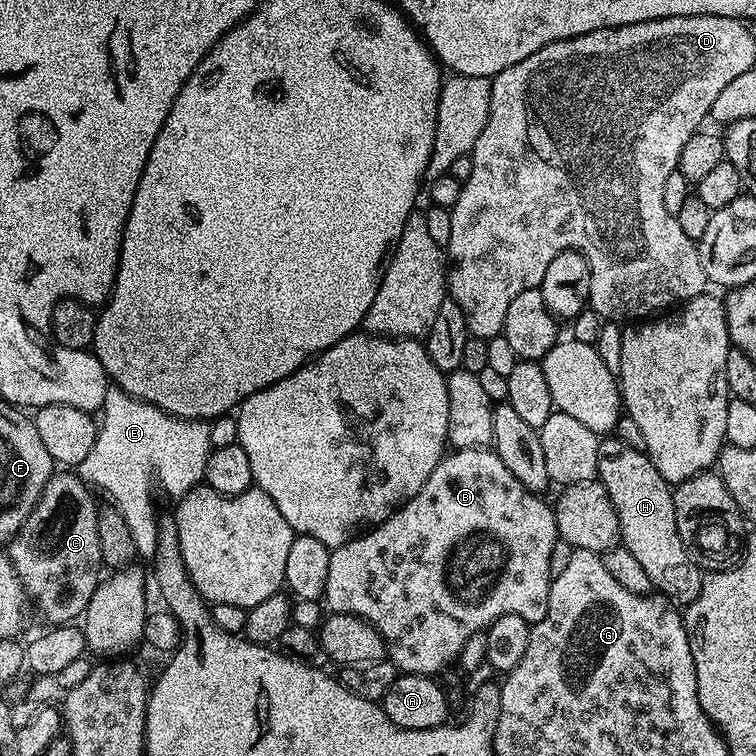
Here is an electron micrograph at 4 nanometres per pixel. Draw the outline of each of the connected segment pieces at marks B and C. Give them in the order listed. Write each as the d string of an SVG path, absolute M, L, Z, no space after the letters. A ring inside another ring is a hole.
M491 447L457 448L449 451L444 459L434 466L434 474L426 478L422 490L414 494L392 515L365 531L347 540L341 548L332 549L330 558L330 574L326 574L326 590L322 597L323 603L334 612L349 612L361 616L366 622L375 626L384 639L384 650L387 659L396 665L401 673L413 672L419 676L432 676L440 672L448 663L455 661L460 655L462 646L466 646L466 638L483 632L495 620L502 618L502 614L518 614L518 618L525 620L529 626L542 622L546 618L548 609L548 595L552 585L552 571L550 570L550 554L554 550L558 539L555 510L551 503L544 501L543 495L526 490L510 470L498 458L498 454Z
M60 470L57 471L51 478L46 482L46 486L42 490L42 494L38 498L38 502L34 506L34 510L26 518L24 525L18 530L18 534L12 537L11 540L7 541L6 551L10 562L14 566L14 570L18 574L18 578L22 582L25 593L36 603L36 608L45 616L49 621L47 622L52 626L59 626L61 624L72 624L76 619L83 617L84 612L87 610L87 604L91 600L91 595L94 594L95 588L100 585L102 581L102 575L100 575L100 568L102 569L102 561L100 559L100 539L98 538L98 518L96 513L98 511L98 503L94 497L93 489L89 485L85 484L83 480L80 479L79 475L72 470Z

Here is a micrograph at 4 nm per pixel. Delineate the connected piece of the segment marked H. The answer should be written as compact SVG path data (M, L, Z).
M621 447L620 452L612 452L601 455L600 470L598 479L604 484L606 494L609 495L610 502L613 503L614 510L617 511L618 526L620 527L620 537L622 546L634 554L634 558L646 570L650 577L653 589L661 596L667 596L673 602L691 602L698 598L700 587L704 581L702 569L695 559L684 547L682 538L678 534L678 522L674 518L674 498L673 489L664 481L662 474L654 470L650 458L639 448Z

